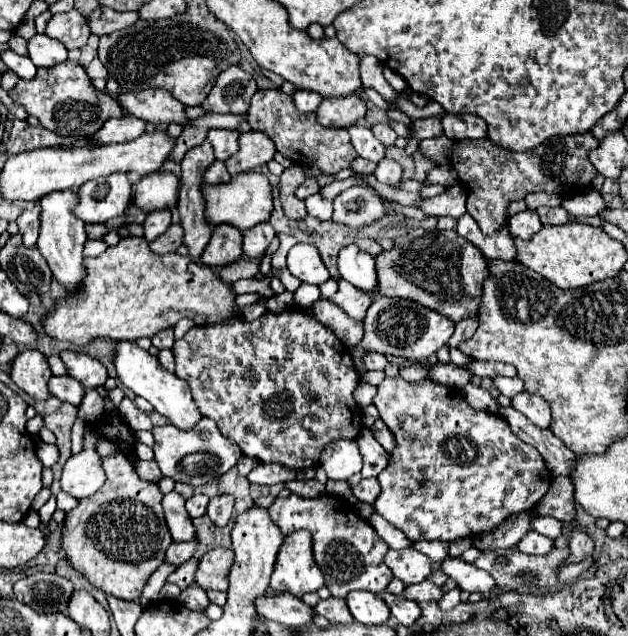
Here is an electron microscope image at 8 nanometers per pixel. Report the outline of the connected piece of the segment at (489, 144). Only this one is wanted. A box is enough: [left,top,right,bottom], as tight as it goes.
[450,132,598,234]

